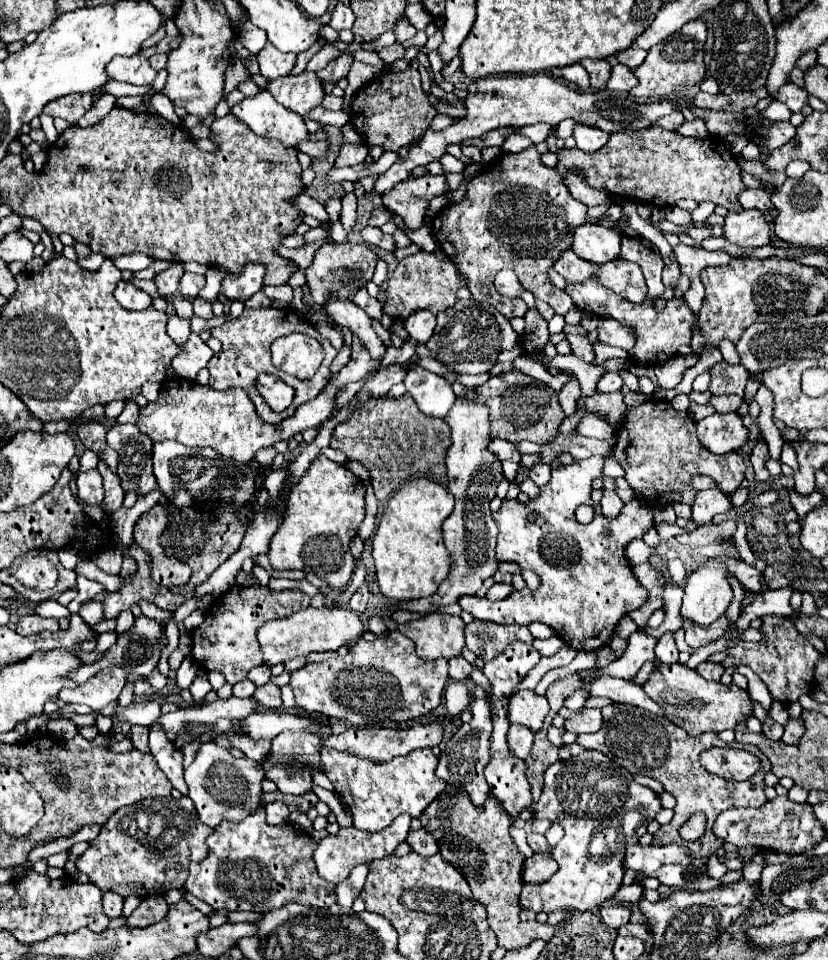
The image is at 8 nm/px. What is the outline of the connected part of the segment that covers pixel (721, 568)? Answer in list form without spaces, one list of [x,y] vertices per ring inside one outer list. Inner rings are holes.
[[[719,561],[693,571],[685,583],[681,617],[697,627],[707,627],[719,619],[733,597],[727,573],[725,563]]]

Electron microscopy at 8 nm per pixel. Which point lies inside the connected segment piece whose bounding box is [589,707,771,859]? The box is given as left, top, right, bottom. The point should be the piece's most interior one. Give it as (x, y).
(665, 752)

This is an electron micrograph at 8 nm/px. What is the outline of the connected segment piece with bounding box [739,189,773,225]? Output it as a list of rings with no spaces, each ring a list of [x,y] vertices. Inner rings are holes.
[[[745,189],[739,195],[739,203],[741,203],[743,209],[757,209],[757,211],[761,211],[765,221],[769,225],[773,225],[773,217],[771,217],[773,205],[771,205],[771,199],[769,199],[769,191],[765,191],[765,189]]]

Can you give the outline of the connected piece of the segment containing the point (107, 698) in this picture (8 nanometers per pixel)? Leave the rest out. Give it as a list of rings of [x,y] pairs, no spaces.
[[[111,665],[83,683],[79,689],[63,689],[59,693],[59,699],[65,703],[83,703],[91,709],[103,709],[119,697],[121,689],[125,687],[125,675],[127,671],[123,667]]]

